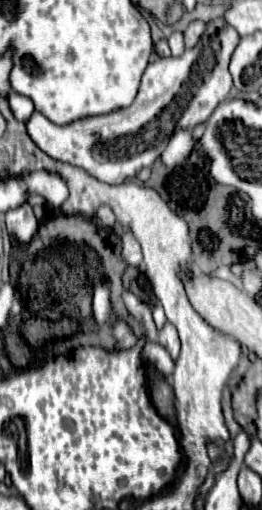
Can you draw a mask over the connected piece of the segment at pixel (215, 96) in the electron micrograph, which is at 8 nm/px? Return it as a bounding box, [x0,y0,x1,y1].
[26,18,238,184]

